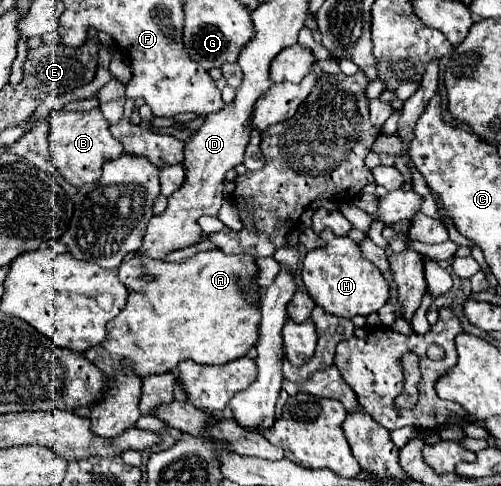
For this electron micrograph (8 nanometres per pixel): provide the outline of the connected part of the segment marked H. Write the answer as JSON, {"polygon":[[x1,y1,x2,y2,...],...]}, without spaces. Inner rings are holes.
{"polygon":[[323,230,321,240,325,246,307,252,301,270,301,278,315,304,327,314,349,320,353,316,369,316,371,312,377,312,381,306,385,306,389,300,387,280,377,266,361,258,361,252,357,252,357,242,347,236,335,236,331,230]]}

